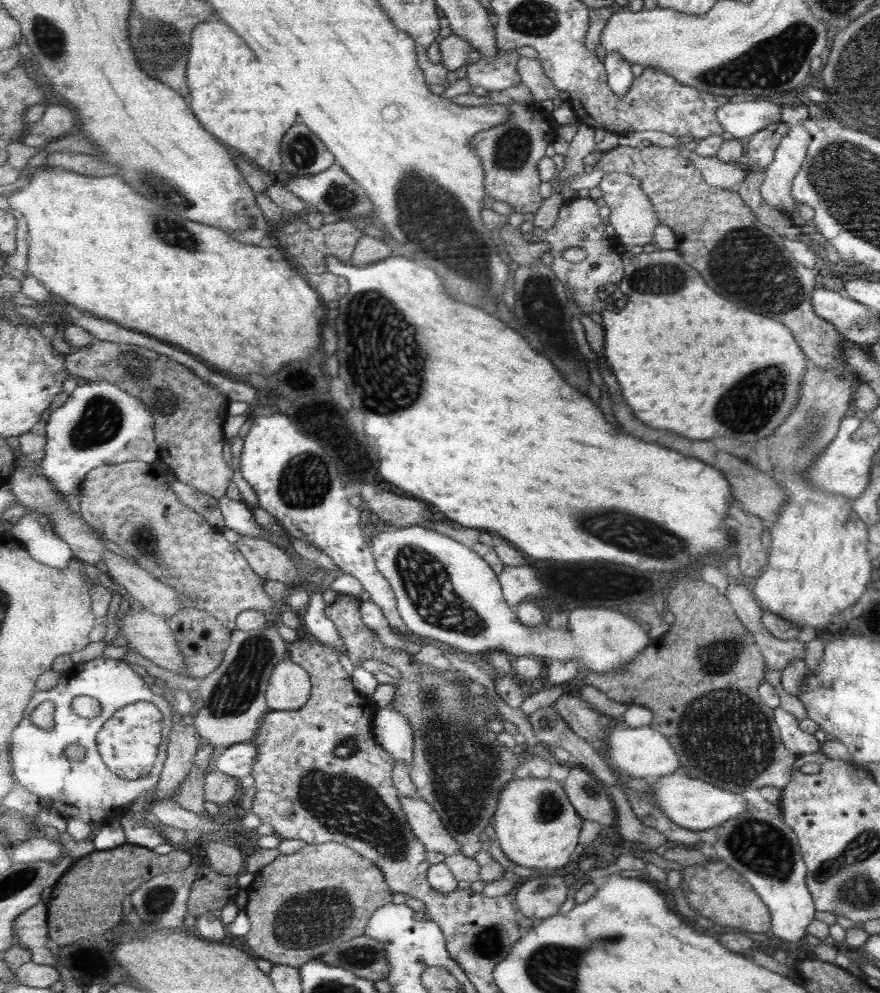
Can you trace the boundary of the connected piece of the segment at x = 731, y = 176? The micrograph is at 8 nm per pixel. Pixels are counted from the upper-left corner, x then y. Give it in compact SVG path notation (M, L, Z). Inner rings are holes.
M679 141L677 150L685 154L685 158L700 168L704 178L711 187L735 190L744 179L744 163L729 163L716 156L701 156L693 145L683 144Z

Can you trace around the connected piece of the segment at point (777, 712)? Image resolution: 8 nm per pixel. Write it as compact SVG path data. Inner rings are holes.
M778 706L772 709L772 714L775 716L775 723L779 727L780 741L785 750L795 756L819 752L820 744L812 734L807 734L798 728L798 720L794 715Z

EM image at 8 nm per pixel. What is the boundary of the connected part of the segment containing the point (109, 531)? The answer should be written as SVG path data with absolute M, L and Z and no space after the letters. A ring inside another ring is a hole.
M129 461L94 468L85 477L78 500L79 513L85 522L114 542L138 565L155 576L155 579L189 597L187 599L189 605L209 612L231 631L237 629L237 618L244 611L257 610L269 615L269 611L277 608L273 605L275 602L269 598L268 592L265 591L267 581L253 571L239 548L229 542L221 532L217 532L213 526L209 526L204 517L185 506L167 485L165 474L153 468L153 464Z

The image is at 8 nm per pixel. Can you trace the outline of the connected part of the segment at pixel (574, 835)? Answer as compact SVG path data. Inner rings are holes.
M513 779L500 794L493 828L500 848L512 864L548 870L566 868L579 844L584 818L572 805L559 779Z

